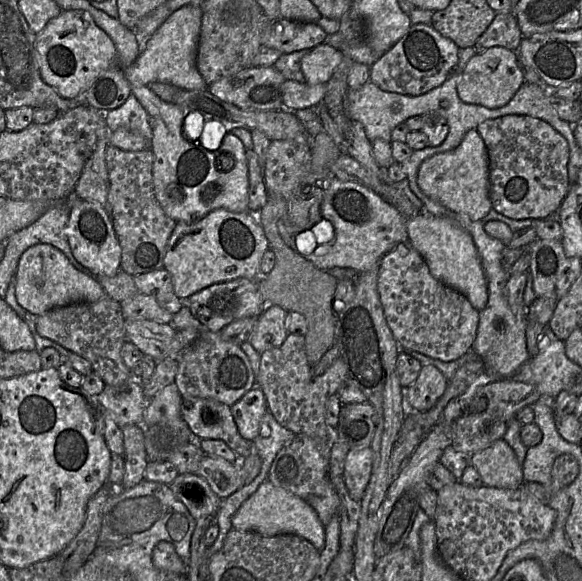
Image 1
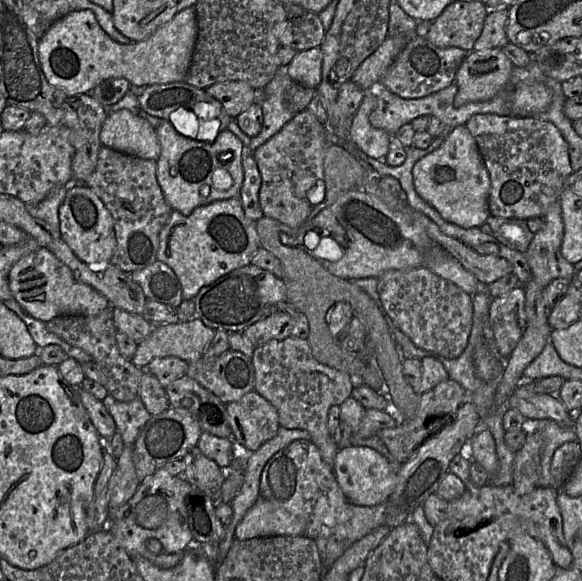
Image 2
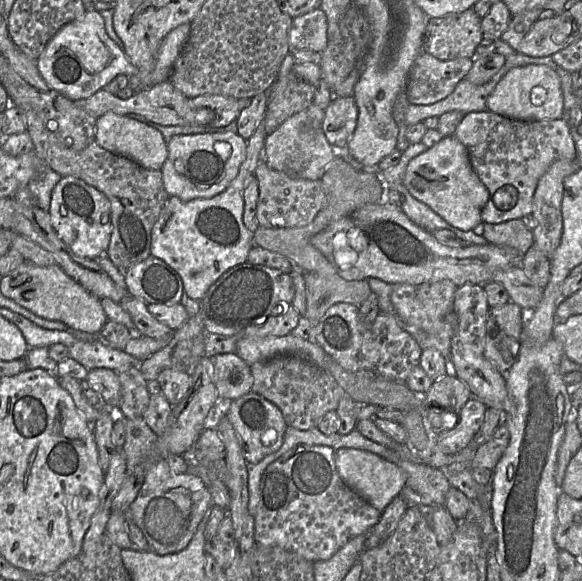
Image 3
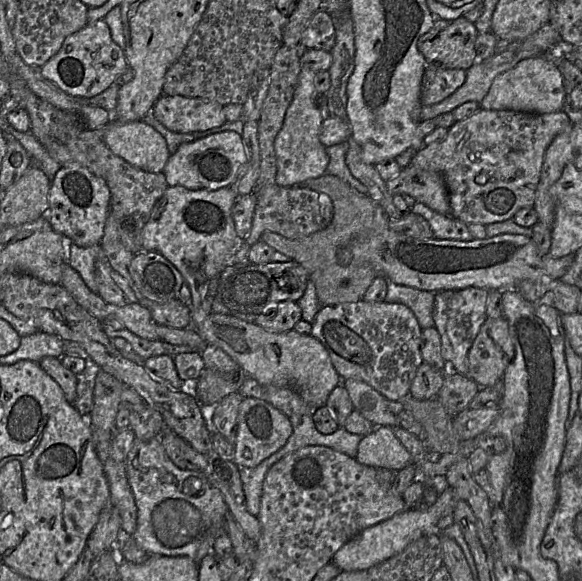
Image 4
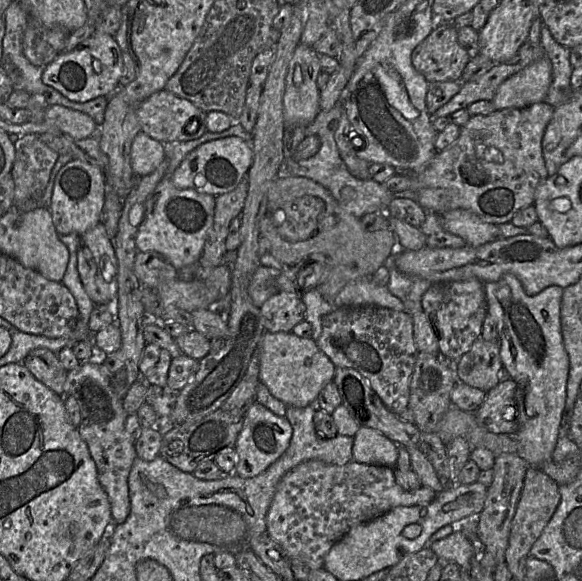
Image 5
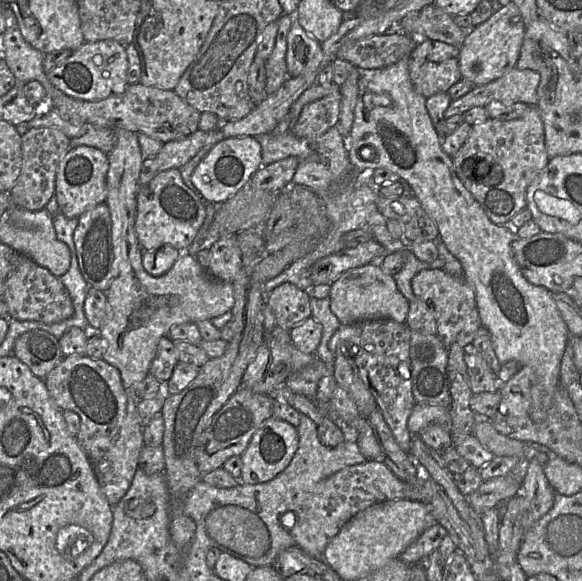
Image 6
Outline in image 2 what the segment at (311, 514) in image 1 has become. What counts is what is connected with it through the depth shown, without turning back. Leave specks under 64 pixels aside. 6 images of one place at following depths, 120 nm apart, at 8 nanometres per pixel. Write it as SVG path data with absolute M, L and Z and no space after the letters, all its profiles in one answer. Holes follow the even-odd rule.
M260 497L237 524L234 532L237 540L282 535L304 536L304 522Z

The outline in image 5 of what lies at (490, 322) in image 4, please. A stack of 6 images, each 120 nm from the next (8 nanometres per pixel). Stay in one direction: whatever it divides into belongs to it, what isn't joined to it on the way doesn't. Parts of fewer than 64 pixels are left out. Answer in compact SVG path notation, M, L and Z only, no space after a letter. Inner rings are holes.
M479 337L471 349L457 362L455 368L457 382L485 392L495 388L499 380L499 372L503 368L498 341L486 341Z

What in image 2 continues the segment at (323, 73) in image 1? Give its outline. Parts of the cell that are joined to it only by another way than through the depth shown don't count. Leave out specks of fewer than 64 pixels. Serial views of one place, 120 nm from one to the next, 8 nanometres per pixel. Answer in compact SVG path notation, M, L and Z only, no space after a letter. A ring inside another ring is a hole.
M320 47L298 51L287 65L289 76L297 83L317 89L322 79L323 54Z

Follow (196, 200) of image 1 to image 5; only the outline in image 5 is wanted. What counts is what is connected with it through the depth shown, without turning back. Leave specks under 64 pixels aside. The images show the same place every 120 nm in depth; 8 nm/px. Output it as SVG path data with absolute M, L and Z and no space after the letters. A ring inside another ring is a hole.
M228 136L200 145L185 157L171 176L166 177L171 177L174 185L180 189L193 189L216 197L234 190L247 177L253 160L251 142L238 136Z

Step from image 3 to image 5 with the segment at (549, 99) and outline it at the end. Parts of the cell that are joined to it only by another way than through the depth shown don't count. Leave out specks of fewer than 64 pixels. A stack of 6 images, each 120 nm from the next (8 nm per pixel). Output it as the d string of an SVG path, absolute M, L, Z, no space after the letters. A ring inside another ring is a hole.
M536 17L528 36L528 41L535 51L535 59L500 84L492 100L496 110L525 108L545 101L552 82L552 64L541 46L542 26L541 17Z

